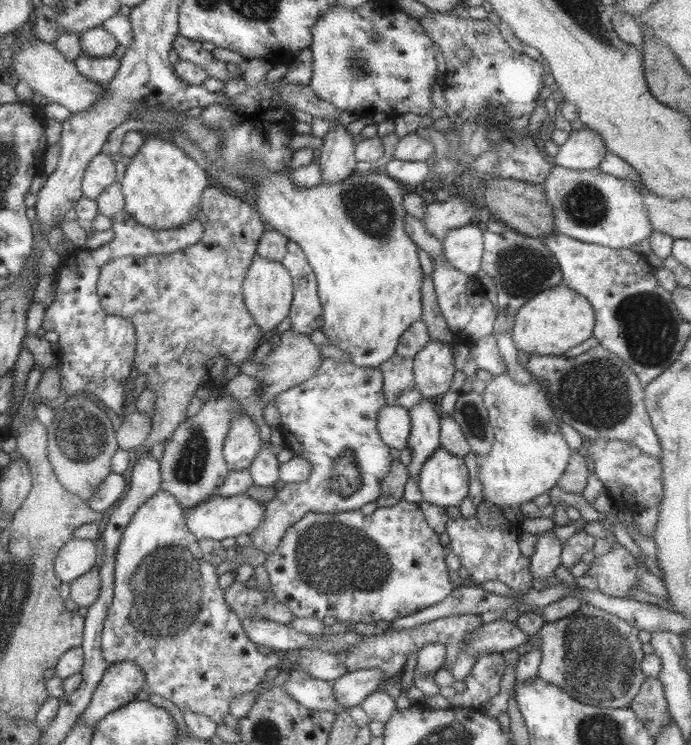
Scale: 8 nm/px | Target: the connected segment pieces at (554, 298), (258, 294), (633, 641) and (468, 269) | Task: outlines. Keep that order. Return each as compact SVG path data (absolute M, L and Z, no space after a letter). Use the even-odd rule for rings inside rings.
M557 284L532 296L515 311L511 339L522 356L537 354L561 357L571 347L592 336L594 322L595 313L589 301L565 285Z
M255 255L242 284L243 302L262 333L276 329L289 314L292 299L292 280L280 262L271 262Z
M581 601L571 614L553 622L546 622L538 630L541 636L540 664L537 677L541 681L559 686L573 700L588 706L600 708L628 707L645 681L641 673L640 663L643 658L642 642L638 639L637 627L631 626L614 614L594 607L588 602Z
M476 222L449 230L442 242L442 252L447 264L462 274L475 276L480 270L483 253L482 232Z

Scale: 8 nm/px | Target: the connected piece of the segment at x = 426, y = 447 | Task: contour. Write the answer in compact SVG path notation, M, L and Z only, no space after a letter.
M421 397L408 412L410 431L406 448L410 450L411 460L408 467L408 478L417 480L419 470L430 454L440 446L440 415L435 411L431 397Z

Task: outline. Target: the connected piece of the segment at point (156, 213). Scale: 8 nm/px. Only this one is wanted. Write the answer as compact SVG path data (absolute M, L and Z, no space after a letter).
M144 139L121 178L125 213L149 231L175 229L196 219L201 194L207 187L206 172L183 149L165 139Z

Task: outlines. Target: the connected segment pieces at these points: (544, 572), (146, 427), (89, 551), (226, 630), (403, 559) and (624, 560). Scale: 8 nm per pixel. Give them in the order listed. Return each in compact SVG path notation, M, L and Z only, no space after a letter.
M551 529L537 533L538 539L533 553L528 558L528 569L533 580L544 581L553 576L555 568L561 564L562 542L551 534Z
M141 411L126 414L115 431L118 448L137 451L150 433L152 423L152 420Z
M71 538L57 551L53 572L60 582L70 583L98 565L94 540Z
M159 489L152 497L149 497L145 502L142 502L138 509L133 513L132 519L129 520L128 525L125 526L117 545L116 553L114 554L114 571L113 571L113 596L110 602L101 633L101 656L103 662L107 666L111 666L113 663L121 662L121 660L131 660L131 663L135 663L141 673L145 675L145 683L149 687L151 694L160 696L165 700L175 705L179 711L191 710L195 714L205 714L205 717L209 720L213 720L216 726L223 724L222 718L229 714L229 704L235 696L241 696L245 692L251 692L257 687L265 678L265 673L271 668L289 669L289 660L293 656L305 656L311 649L318 650L319 652L327 652L331 654L337 654L340 650L347 650L350 646L357 644L362 640L361 633L356 634L354 631L348 631L338 634L321 634L318 636L318 645L315 648L301 647L294 651L271 651L267 655L261 654L257 650L256 644L251 642L245 631L240 625L240 618L227 606L224 601L224 594L217 585L217 576L215 574L215 567L209 564L206 560L203 560L202 552L198 547L198 540L188 531L186 522L184 521L184 510L179 506L176 498L170 495L166 490Z
M401 499L391 506L376 507L372 513L363 514L359 509L336 512L336 513L307 513L296 520L288 529L285 530L281 540L277 543L276 549L266 554L263 566L268 574L270 589L277 602L284 604L291 611L295 618L315 616L321 620L325 616L331 616L336 620L343 622L375 622L376 620L385 620L391 622L394 618L404 617L418 610L436 605L443 600L455 587L449 581L447 576L447 566L445 565L445 550L439 541L439 535L431 529L423 513L419 509L418 503L410 503Z
M612 543L607 554L591 561L587 576L594 580L599 592L615 598L630 598L637 578L635 560L625 547Z

